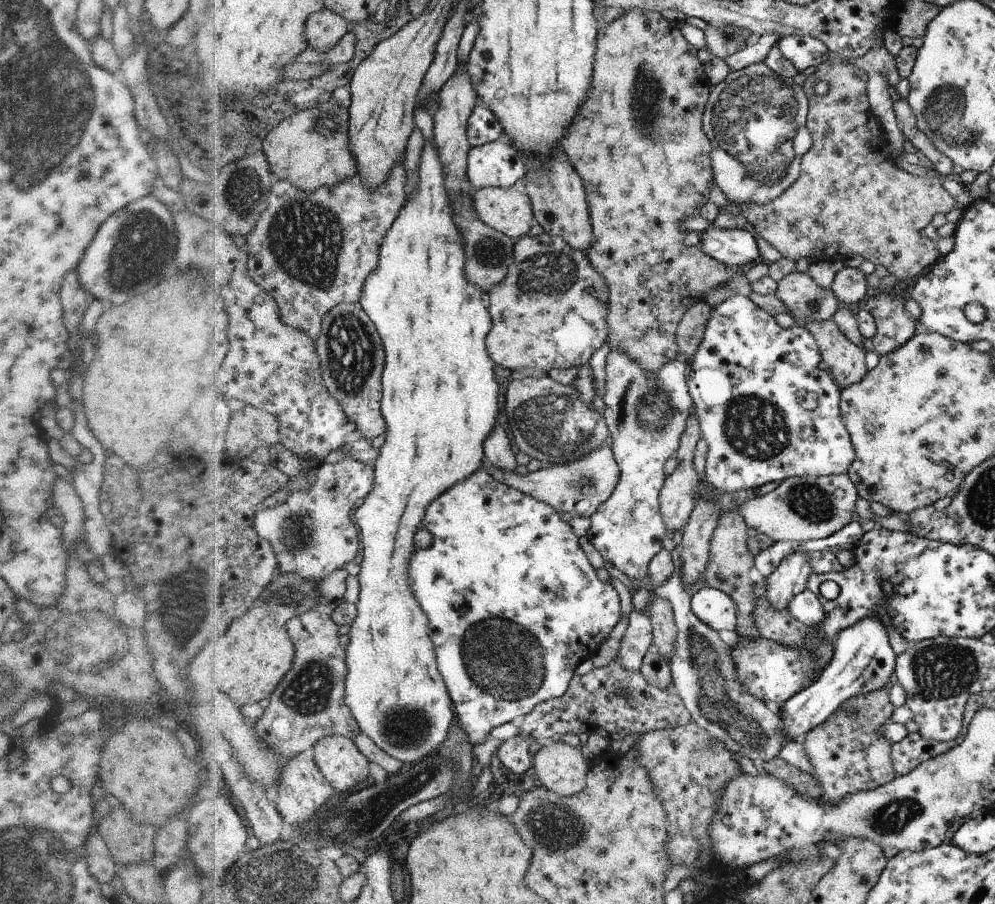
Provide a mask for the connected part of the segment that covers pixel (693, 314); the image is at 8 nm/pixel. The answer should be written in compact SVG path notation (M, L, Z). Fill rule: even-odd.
M705 302L694 303L682 317L677 329L677 343L686 362L690 364L703 341L705 328L713 313L713 307Z

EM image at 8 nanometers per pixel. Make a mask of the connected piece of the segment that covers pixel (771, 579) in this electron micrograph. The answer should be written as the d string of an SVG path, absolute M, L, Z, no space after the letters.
M796 551L778 565L766 578L766 597L778 610L786 609L797 594L808 588L808 580L813 573L809 553Z

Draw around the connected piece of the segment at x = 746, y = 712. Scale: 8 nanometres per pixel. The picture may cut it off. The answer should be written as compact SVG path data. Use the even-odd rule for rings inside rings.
M679 548L671 552L675 564L673 575L655 588L654 596L670 601L678 636L675 653L670 660L672 689L691 714L691 720L709 731L715 739L722 741L730 751L738 756L747 756L758 769L762 764L778 756L789 741L783 737L783 720L766 707L766 703L749 695L737 679L731 650L718 635L718 631L706 626L691 609L691 595L685 589L681 577L681 556Z

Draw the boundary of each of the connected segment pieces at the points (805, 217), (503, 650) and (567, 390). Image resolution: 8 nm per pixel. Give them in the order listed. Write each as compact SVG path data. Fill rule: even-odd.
M832 55L825 60L821 66L816 68L816 71L809 74L803 84L803 89L809 98L809 112L807 118L807 129L812 135L812 148L809 152L805 154L804 160L801 161L801 174L794 181L794 184L790 188L786 189L780 197L775 198L773 201L760 204L760 203L740 203L736 204L740 207L742 220L750 222L754 227L754 233L758 236L762 236L766 242L769 242L783 257L797 261L799 258L808 258L811 262L818 262L820 260L830 260L830 259L841 259L844 260L848 258L848 254L860 254L864 259L870 260L875 266L884 266L889 274L897 279L903 280L908 277L914 278L928 270L932 265L936 265L938 261L938 249L936 244L926 236L922 234L924 226L928 226L934 218L936 212L950 212L956 208L961 208L964 210L966 206L959 203L954 199L944 187L942 182L937 181L932 176L931 177L919 177L918 175L908 174L904 170L900 170L892 160L890 160L891 150L888 150L888 141L885 138L883 130L878 128L878 122L876 122L877 115L872 114L873 110L870 110L870 104L868 104L869 98L866 98L866 72L862 72L862 69L858 66L848 62L846 59L842 58L840 55ZM822 80L826 80L829 91L825 95L818 95L814 92L815 84Z
M480 468L472 477L460 482L448 493L443 494L438 502L434 502L423 528L433 534L434 542L427 549L417 549L411 565L411 583L419 601L429 614L441 671L449 684L460 728L464 730L467 741L472 746L482 744L496 726L510 722L516 716L525 716L537 704L560 698L568 690L578 664L586 658L592 658L596 650L604 644L604 640L610 636L614 626L620 622L620 598L611 584L602 584L602 580L596 576L596 570L590 566L586 554L578 544L578 536L564 520L560 520L558 511L554 510L553 506L514 487L506 486L506 483L495 479L486 468Z
M552 377L510 380L506 392L506 416L519 450L537 458L542 468L578 460L610 441L603 413L581 401L572 385L557 383Z

